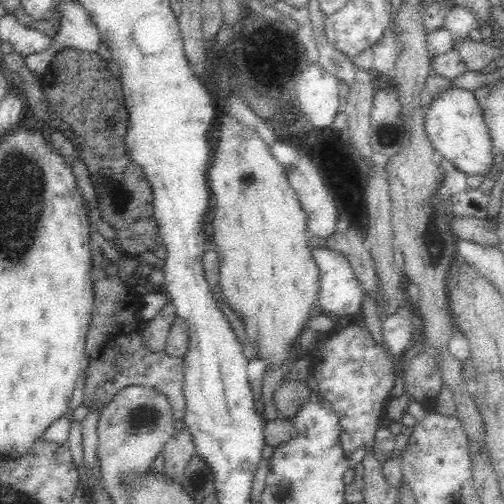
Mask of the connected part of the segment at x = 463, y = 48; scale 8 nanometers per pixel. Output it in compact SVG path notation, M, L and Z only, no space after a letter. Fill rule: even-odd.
M467 36L454 37L454 48L458 51L462 63L466 66L466 70L474 70L476 72L502 56L500 48L493 47L486 41L478 42L468 39Z

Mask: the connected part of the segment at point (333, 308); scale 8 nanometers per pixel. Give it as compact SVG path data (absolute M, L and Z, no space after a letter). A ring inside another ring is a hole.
M312 247L311 256L319 269L320 291L317 295L316 310L333 317L358 314L363 304L363 291L360 282L354 276L349 261L339 252L327 247Z

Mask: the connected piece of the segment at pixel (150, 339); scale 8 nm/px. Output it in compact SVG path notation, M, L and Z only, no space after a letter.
M172 303L166 304L152 320L146 323L144 332L142 332L144 347L150 352L165 350L170 328L172 328L172 324L174 324L176 318L176 308Z

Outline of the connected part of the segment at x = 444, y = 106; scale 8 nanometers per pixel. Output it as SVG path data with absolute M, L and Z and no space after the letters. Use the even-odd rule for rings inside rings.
M452 87L439 94L425 109L425 133L434 151L438 151L447 161L467 175L492 174L493 164L492 141L489 128L483 117L482 109L478 106L475 94L470 90Z

